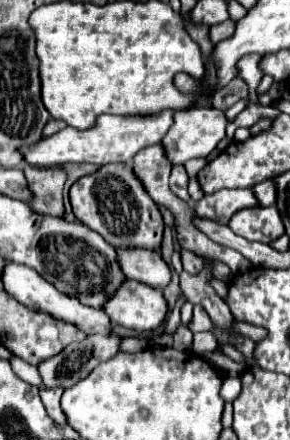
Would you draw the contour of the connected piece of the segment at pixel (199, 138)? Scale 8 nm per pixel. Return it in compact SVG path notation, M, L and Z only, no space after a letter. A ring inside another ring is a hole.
M196 106L196 108L188 108L188 110L178 110L174 114L174 124L170 126L168 134L162 140L168 160L172 164L184 164L190 158L208 156L216 148L216 144L224 138L226 126L228 126L226 114L214 106Z

